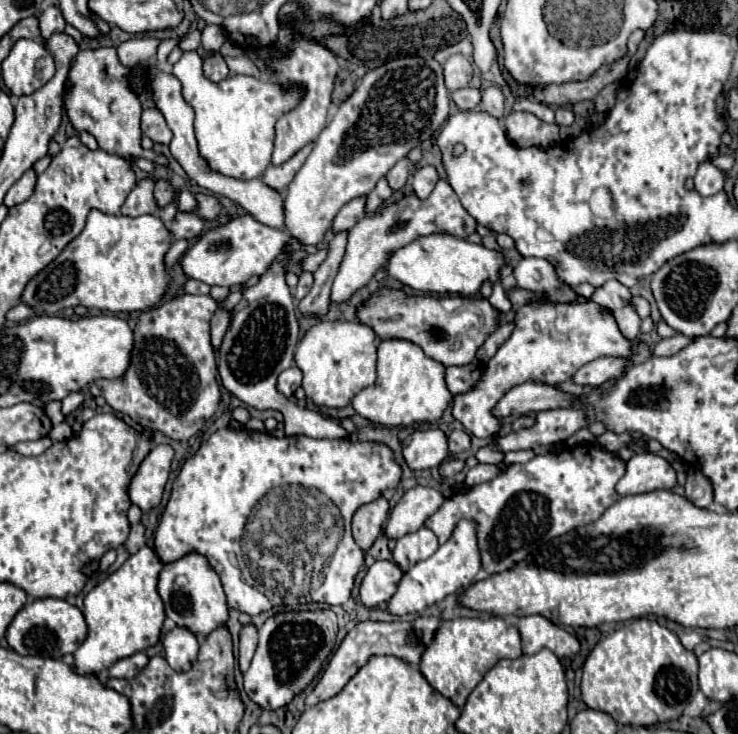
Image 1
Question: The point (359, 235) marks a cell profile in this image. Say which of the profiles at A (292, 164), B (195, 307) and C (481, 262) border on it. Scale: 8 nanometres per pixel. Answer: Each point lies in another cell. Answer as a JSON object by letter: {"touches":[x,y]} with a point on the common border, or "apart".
{"A":"apart","B":"apart","C":{"touches":[419,237]}}

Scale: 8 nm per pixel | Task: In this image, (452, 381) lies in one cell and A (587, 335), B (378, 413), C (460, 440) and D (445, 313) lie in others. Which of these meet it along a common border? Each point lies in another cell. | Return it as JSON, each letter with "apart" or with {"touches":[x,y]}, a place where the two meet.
{"A":{"touches":[470,388]},"B":{"touches":[445,381]},"C":"apart","D":{"touches":[458,365]}}

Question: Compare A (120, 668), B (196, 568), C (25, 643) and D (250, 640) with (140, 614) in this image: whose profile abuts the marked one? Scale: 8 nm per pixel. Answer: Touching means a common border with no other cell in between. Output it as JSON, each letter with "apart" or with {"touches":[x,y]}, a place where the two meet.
{"A":{"touches":[125,657]},"B":{"touches":[159,593]},"C":{"touches":[86,632]},"D":"apart"}

